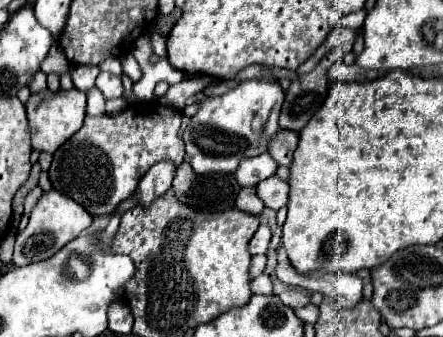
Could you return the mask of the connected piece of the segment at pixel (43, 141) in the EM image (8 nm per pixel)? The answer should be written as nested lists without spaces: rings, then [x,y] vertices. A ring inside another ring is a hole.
[[[73,88],[69,92],[45,90],[41,94],[31,94],[25,108],[27,108],[27,118],[29,118],[29,128],[31,128],[31,148],[37,152],[53,154],[67,138],[71,138],[83,126],[85,94],[77,88]]]

